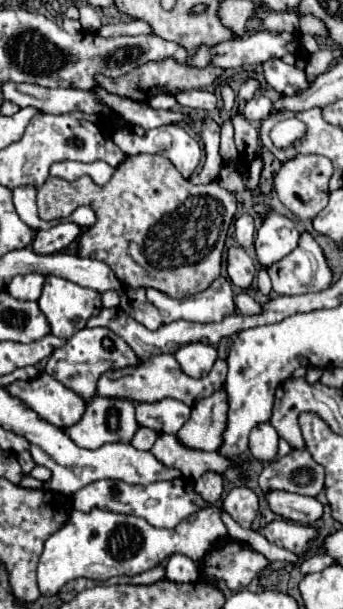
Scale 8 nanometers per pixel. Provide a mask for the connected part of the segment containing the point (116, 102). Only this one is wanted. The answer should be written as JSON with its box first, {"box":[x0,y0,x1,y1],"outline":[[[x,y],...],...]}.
{"box":[91,86,187,128],"outline":[[[93,86],[91,90],[93,94],[97,94],[97,98],[101,98],[101,102],[105,102],[105,106],[113,106],[113,110],[117,110],[117,114],[121,114],[125,122],[137,124],[141,128],[159,128],[165,124],[177,124],[177,122],[187,120],[183,114],[175,114],[171,110],[153,110],[125,96],[111,94],[103,86]]]}

